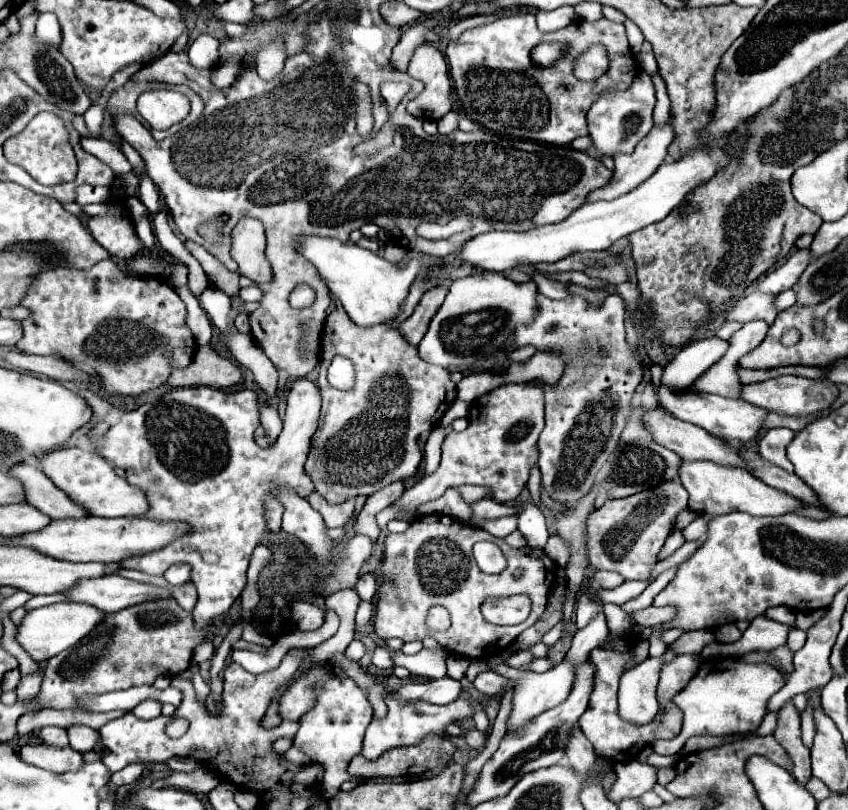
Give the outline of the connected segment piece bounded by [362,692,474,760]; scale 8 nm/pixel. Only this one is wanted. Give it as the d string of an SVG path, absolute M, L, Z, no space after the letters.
M384 694L384 700L388 704L388 714L386 718L378 720L374 718L366 730L366 736L364 736L364 750L362 750L362 756L374 760L378 758L380 754L384 754L386 750L390 748L396 748L396 746L412 746L412 744L418 744L422 742L422 738L426 734L438 734L438 736L446 736L444 734L444 726L452 724L452 722L460 722L460 720L466 720L466 718L472 718L474 710L470 708L470 704L462 702L462 700L454 700L450 704L444 704L444 706L436 706L436 704L428 704L428 702L418 702L418 704L406 704L406 702L400 702L396 700L392 694Z

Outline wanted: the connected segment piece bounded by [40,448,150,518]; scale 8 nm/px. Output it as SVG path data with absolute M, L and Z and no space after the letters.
M62 448L42 456L40 466L58 488L62 488L74 502L82 504L92 516L142 516L150 508L146 494L138 486L128 484L126 478L118 476L114 468L96 452L84 452L80 448Z

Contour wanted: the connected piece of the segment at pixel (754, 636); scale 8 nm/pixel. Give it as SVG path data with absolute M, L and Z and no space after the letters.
M762 614L750 622L748 630L742 634L742 638L738 642L734 642L734 644L714 642L702 650L702 656L704 658L710 658L710 656L738 658L752 650L774 650L774 648L786 644L788 630L790 630L790 626L774 622L766 614Z

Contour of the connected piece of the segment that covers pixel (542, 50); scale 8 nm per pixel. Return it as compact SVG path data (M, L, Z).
M538 44L532 52L532 58L544 66L544 64L550 64L556 60L556 56L562 54L562 46L560 44Z

